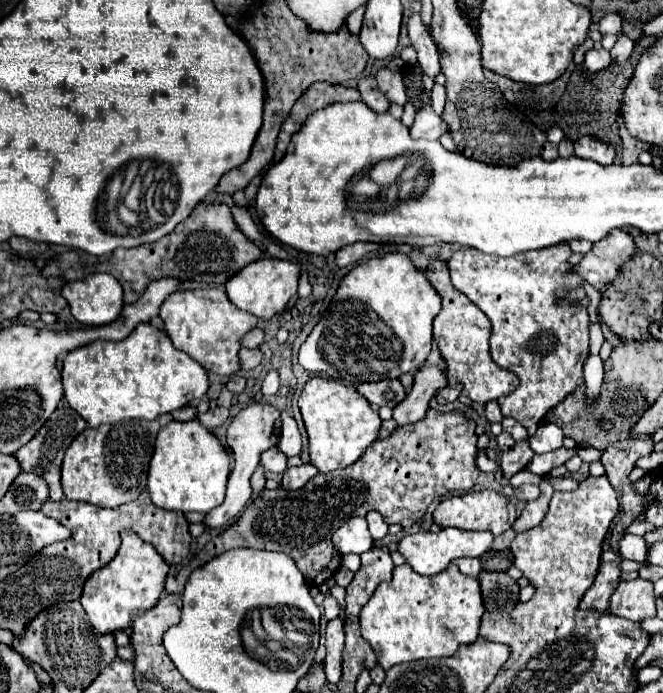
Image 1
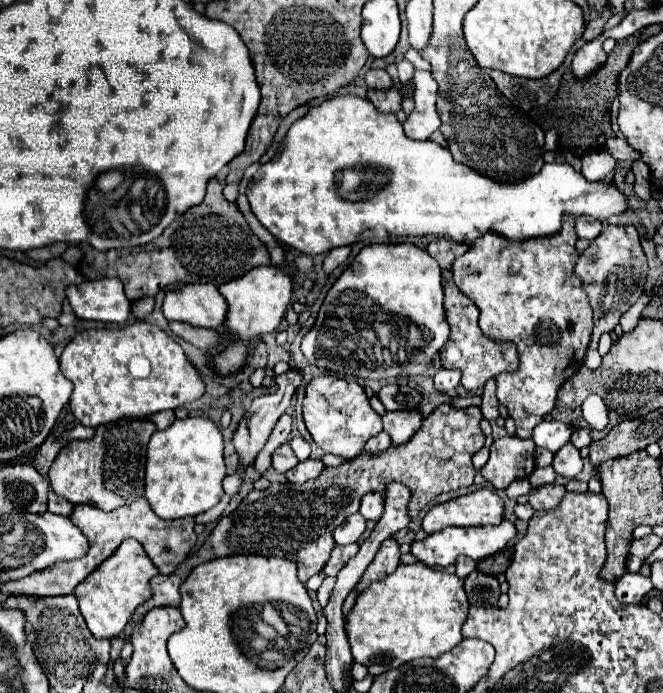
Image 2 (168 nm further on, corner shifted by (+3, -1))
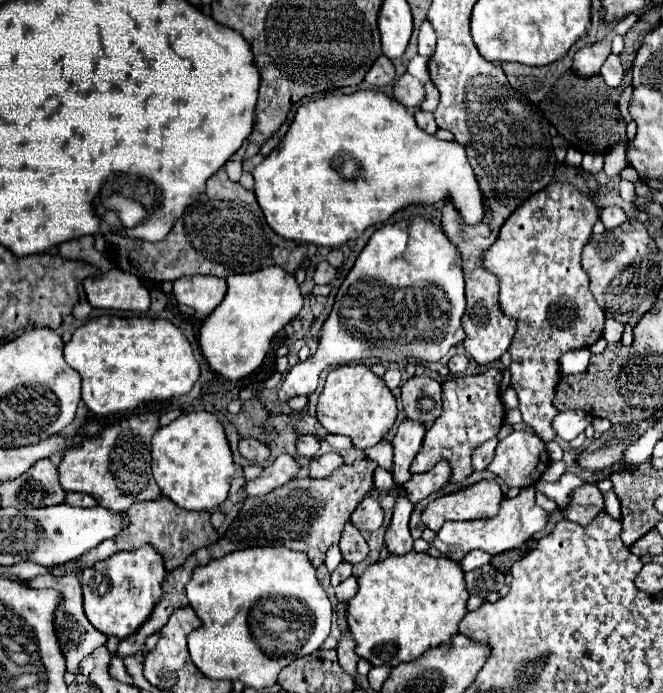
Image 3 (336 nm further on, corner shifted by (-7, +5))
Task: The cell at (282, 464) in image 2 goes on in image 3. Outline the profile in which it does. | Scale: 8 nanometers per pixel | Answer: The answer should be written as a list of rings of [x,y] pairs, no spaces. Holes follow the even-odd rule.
[[[314,434],[300,436],[298,442],[296,442],[296,448],[298,448],[300,458],[314,458],[320,450],[320,438],[314,436]]]

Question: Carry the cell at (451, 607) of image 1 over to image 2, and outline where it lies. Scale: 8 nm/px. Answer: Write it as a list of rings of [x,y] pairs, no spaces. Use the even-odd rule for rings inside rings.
[[[422,562],[400,564],[394,574],[380,582],[372,582],[366,590],[362,590],[346,616],[346,634],[352,644],[354,662],[364,664],[372,676],[378,676],[422,656],[438,658],[462,642],[460,626],[468,616],[468,608],[470,604],[464,594],[464,580],[456,576],[454,566],[428,568]]]

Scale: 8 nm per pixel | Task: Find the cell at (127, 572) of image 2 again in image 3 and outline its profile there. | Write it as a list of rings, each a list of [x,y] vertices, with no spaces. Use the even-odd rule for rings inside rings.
[[[150,546],[136,550],[122,550],[106,560],[86,568],[82,572],[82,590],[84,590],[84,610],[94,628],[106,636],[126,638],[136,632],[136,628],[150,616],[156,602],[162,598],[162,580],[166,578],[164,562],[158,552]]]

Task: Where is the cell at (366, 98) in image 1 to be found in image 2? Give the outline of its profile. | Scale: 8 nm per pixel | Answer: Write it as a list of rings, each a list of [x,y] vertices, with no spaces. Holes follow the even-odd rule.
[[[389,64],[386,71],[391,76],[395,86],[388,90],[368,90],[368,100],[382,112],[398,112],[402,108],[402,94],[400,94],[400,81],[398,79],[396,64]]]

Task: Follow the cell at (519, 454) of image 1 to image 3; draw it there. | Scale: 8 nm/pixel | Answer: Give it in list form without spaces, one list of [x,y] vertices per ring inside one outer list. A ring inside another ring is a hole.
[[[514,430],[510,436],[498,442],[496,456],[488,470],[502,478],[510,488],[526,488],[540,480],[548,468],[548,456],[544,442],[534,432]]]

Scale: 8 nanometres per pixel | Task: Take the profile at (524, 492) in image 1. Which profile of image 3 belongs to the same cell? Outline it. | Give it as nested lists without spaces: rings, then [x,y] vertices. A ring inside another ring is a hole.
[[[584,484],[570,494],[570,504],[566,504],[566,508],[560,508],[560,514],[570,522],[586,526],[602,508],[602,492],[594,484]]]

